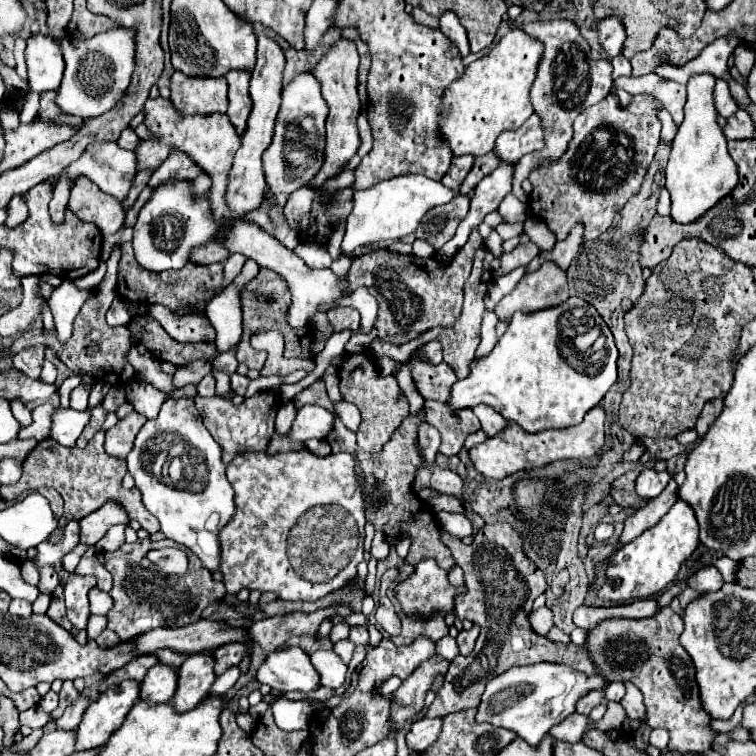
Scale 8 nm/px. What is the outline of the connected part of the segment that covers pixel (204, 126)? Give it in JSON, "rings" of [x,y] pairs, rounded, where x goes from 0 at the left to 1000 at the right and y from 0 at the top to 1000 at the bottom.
{"rings":[[[209,128],[209,131],[193,134],[189,163],[198,172],[201,181],[188,185],[177,200],[180,202],[180,226],[190,226],[190,224],[206,226],[225,205],[225,192],[228,192],[228,200],[235,197],[235,200],[246,202],[270,229],[278,231],[278,237],[280,237],[278,282],[280,282],[283,292],[296,287],[299,284],[299,266],[296,266],[299,234],[302,234],[310,202],[315,200],[315,192],[317,192],[317,181],[315,181],[310,165],[304,165],[302,155],[294,149],[243,155],[230,144],[225,131]]]}

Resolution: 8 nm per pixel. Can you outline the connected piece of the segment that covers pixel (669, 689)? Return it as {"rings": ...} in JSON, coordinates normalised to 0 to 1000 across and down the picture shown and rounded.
{"rings":[[[886,803],[873,806],[860,819],[802,819],[778,835],[775,861],[786,882],[796,885],[804,903],[833,901],[849,914],[854,959],[886,967],[886,993],[934,993],[947,970],[937,962],[939,946],[923,927],[915,872],[897,848],[902,835],[902,816]]]}

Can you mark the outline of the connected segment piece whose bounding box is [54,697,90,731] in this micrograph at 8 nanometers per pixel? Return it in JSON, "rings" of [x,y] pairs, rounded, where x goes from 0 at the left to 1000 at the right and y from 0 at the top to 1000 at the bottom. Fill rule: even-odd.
{"rings":[[[106,922],[101,930],[95,930],[93,935],[87,935],[85,946],[71,954],[74,962],[82,964],[82,967],[95,967],[95,964],[101,964],[101,962],[103,962],[103,954],[108,951],[108,943],[114,940],[114,933],[116,933],[116,930],[119,930],[119,925]]]}

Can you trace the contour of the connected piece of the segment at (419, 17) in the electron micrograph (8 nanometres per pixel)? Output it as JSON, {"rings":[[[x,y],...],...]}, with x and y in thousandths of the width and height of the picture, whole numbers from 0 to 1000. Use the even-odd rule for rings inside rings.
{"rings":[[[545,12],[545,22],[548,22],[548,28],[556,30],[556,33],[579,36],[579,22],[571,22],[571,20],[566,20],[566,17],[558,15],[558,12]]]}

